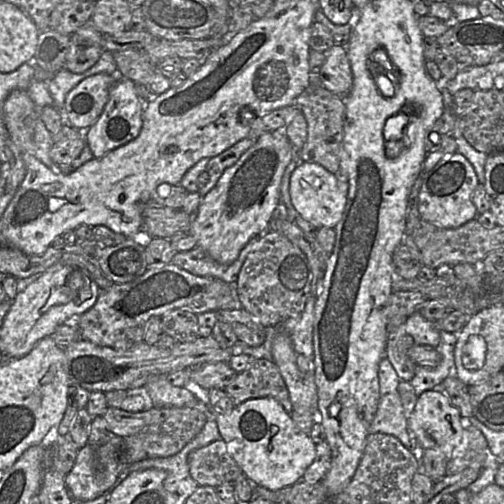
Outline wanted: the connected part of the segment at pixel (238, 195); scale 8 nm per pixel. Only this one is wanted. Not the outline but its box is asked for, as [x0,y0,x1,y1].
[190,131,295,264]

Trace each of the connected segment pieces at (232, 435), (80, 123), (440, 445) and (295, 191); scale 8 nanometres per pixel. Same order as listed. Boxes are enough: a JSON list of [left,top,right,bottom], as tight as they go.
[[216,398,316,490],[64,73,118,129],[408,383,469,462],[289,162,348,228]]

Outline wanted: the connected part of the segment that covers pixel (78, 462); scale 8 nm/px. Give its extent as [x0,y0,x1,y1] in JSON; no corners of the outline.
[65,431,130,501]

